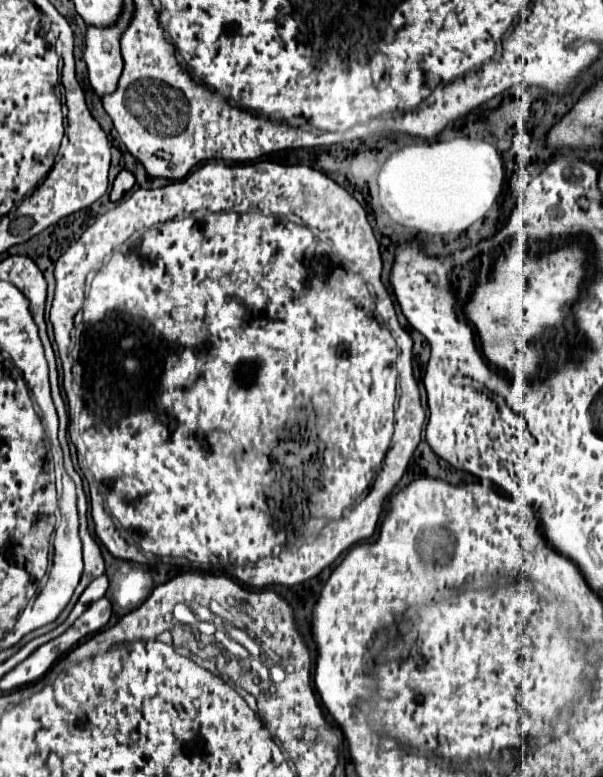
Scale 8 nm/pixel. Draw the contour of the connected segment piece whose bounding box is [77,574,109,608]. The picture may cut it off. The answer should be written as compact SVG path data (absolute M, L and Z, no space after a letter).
M105 574L99 576L99 578L95 578L95 580L87 586L87 590L81 594L81 598L77 600L77 604L85 604L85 608L87 608L91 602L99 600L101 596L105 596L105 592L107 592L107 584L109 584L109 580L107 580Z

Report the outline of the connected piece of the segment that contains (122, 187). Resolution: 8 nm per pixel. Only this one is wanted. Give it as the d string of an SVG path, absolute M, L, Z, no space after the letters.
M121 170L113 182L113 190L111 190L111 200L119 200L125 192L129 192L135 184L135 176L129 170Z

